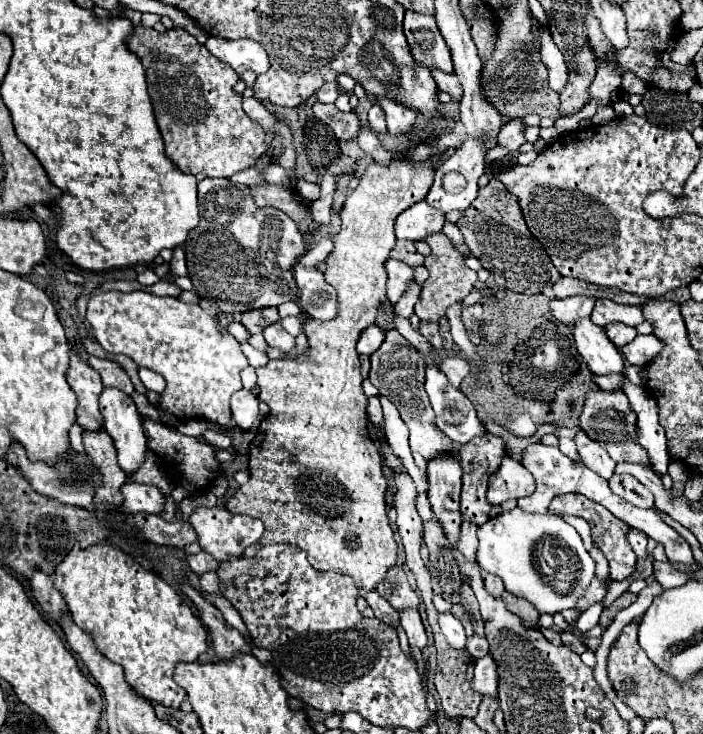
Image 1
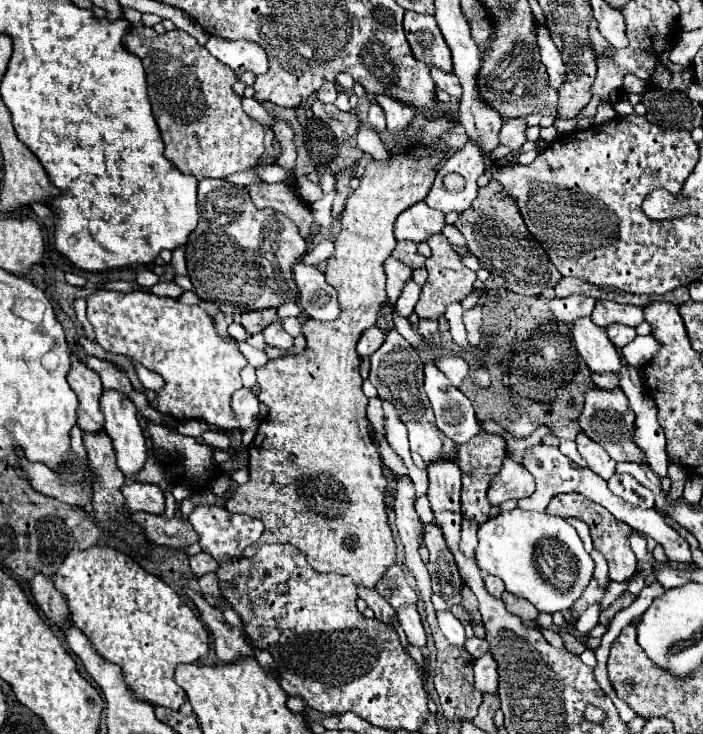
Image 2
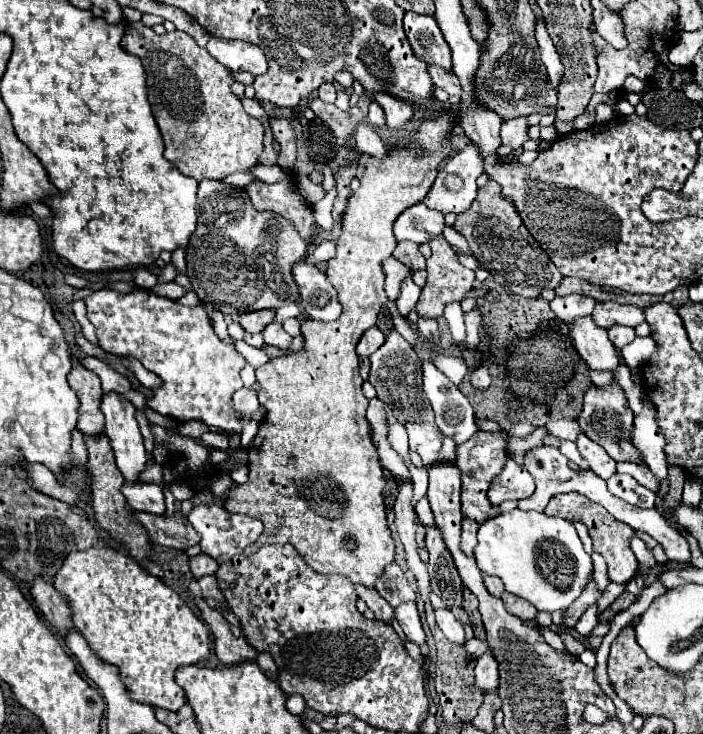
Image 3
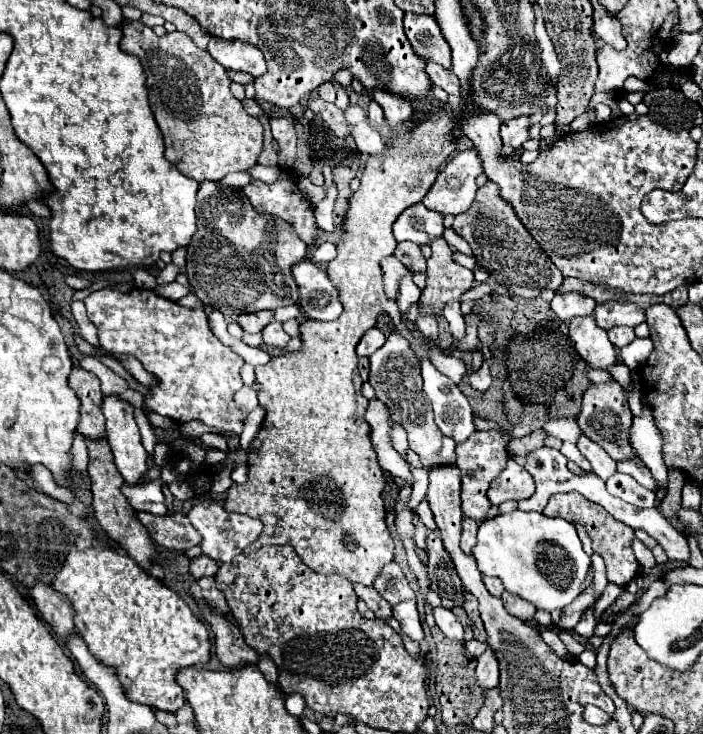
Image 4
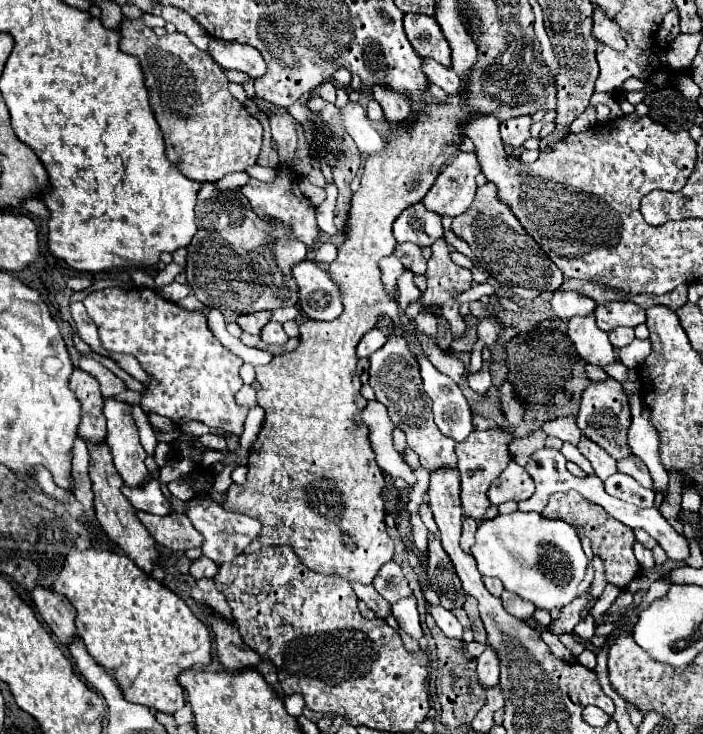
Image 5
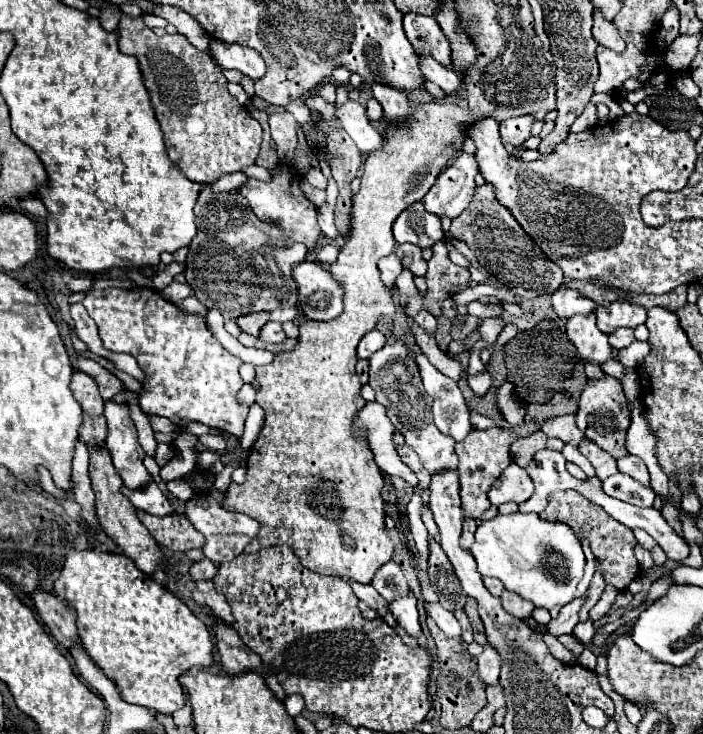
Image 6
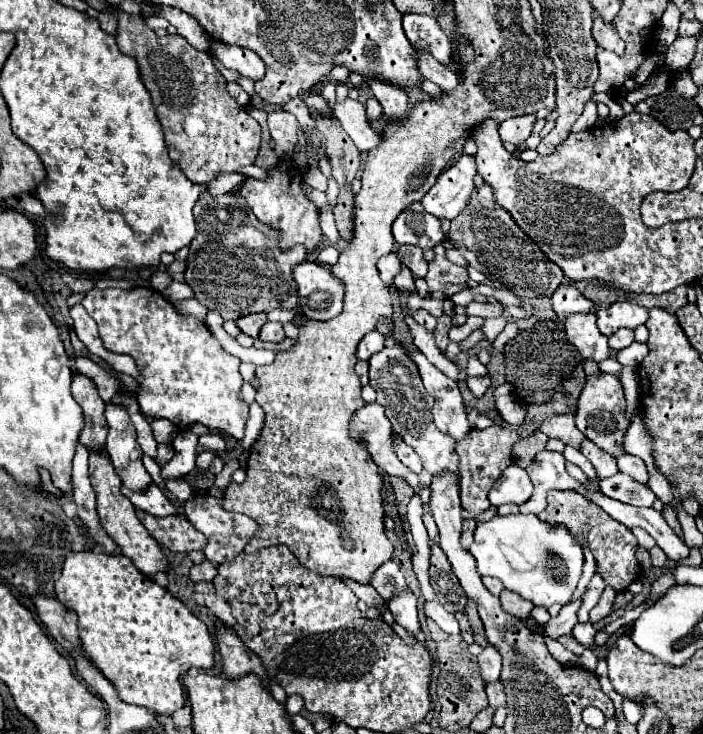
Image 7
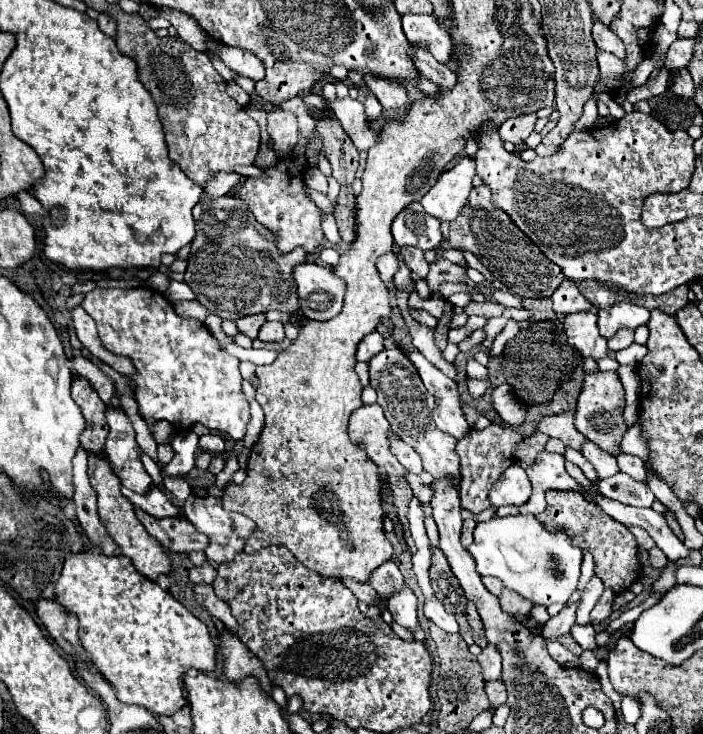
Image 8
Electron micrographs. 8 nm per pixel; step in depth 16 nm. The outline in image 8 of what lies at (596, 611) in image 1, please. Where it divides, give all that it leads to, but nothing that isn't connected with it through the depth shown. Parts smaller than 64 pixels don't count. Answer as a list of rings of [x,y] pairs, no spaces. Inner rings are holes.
[[[574,624],[572,630],[570,630],[570,636],[582,646],[582,650],[590,650],[594,652],[598,648],[596,640],[594,640],[594,628],[588,624],[588,626],[580,626],[580,624]]]

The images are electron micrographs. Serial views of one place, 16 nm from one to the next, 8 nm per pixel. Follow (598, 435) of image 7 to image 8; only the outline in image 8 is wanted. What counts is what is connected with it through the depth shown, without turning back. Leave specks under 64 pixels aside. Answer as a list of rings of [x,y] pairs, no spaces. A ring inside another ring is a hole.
[[[588,372],[584,376],[584,386],[578,394],[578,406],[574,412],[574,426],[580,434],[584,434],[586,440],[594,442],[596,446],[600,446],[602,450],[618,456],[620,454],[620,440],[624,436],[626,424],[622,418],[622,410],[624,410],[624,390],[622,390],[622,382],[618,378],[616,372]]]

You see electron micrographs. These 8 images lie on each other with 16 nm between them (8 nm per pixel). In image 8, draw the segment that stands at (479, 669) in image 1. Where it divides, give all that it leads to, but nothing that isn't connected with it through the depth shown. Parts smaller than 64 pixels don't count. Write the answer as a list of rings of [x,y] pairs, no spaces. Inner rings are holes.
[[[488,644],[482,654],[478,656],[478,662],[484,670],[484,680],[498,680],[500,678],[500,670],[502,670],[502,664],[500,664],[500,652],[494,644]]]

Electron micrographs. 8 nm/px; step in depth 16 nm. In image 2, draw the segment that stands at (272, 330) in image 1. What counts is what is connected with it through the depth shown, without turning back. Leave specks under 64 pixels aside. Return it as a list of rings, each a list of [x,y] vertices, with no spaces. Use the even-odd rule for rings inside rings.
[[[272,322],[270,326],[266,326],[262,334],[264,334],[264,340],[266,340],[268,346],[276,346],[276,348],[280,348],[284,352],[288,352],[292,348],[294,338],[282,328],[280,322]]]

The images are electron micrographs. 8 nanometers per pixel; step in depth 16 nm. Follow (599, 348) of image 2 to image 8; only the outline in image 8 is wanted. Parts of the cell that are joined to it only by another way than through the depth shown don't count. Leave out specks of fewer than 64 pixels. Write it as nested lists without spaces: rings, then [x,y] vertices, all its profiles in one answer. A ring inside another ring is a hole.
[[[596,310],[574,312],[574,316],[564,316],[562,326],[568,336],[568,344],[576,346],[582,356],[592,356],[600,360],[608,354],[606,338],[600,336],[596,326]]]

